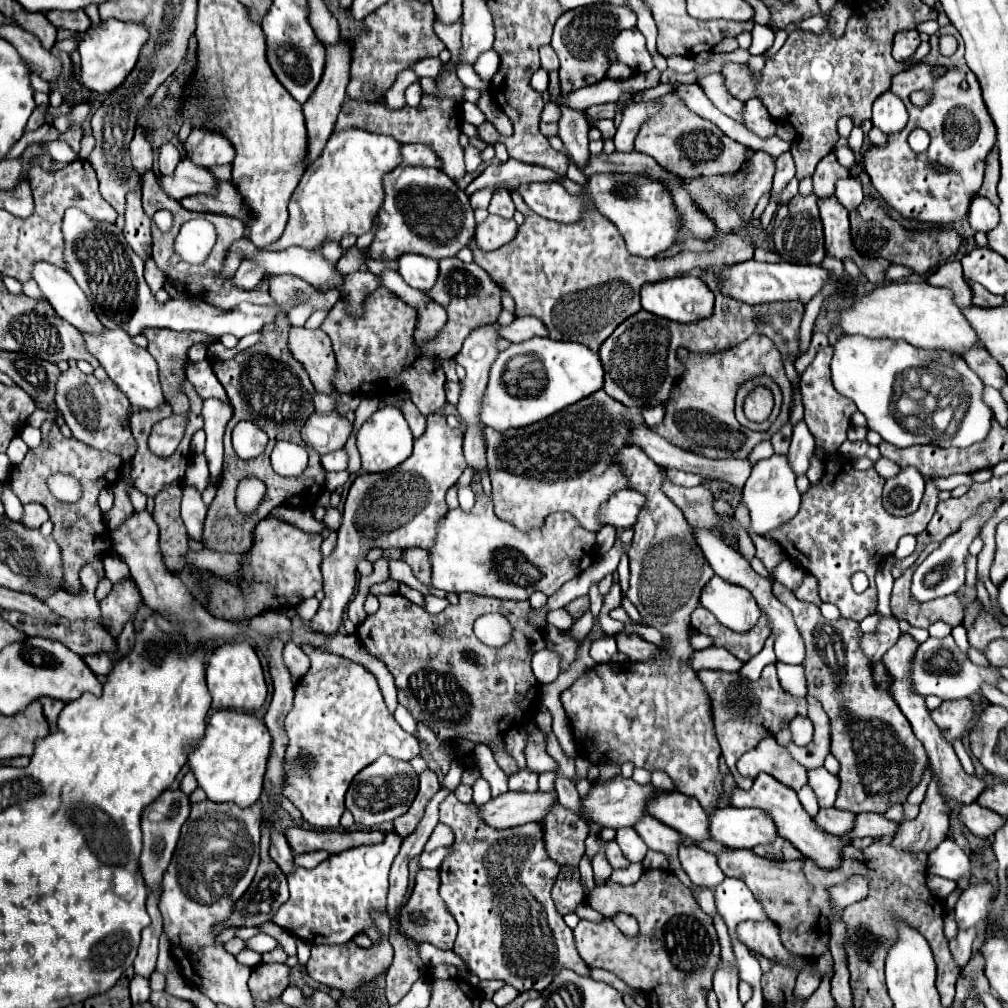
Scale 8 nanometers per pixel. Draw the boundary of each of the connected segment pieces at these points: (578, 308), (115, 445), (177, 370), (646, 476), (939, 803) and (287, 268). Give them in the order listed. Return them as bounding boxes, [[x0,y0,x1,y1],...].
[[468,190,756,352],[56,368,136,460],[142,328,218,402],[562,446,724,814],[892,780,948,852],[232,238,344,290]]

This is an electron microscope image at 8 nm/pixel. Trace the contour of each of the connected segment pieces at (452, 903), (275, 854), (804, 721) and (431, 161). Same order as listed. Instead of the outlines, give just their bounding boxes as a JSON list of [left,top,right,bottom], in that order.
[[439,794,588,992],[270,824,294,876],[790,718,814,746],[402,144,442,168]]

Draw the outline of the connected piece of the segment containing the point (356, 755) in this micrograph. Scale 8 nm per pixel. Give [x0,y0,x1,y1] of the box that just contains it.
[284,644,420,830]

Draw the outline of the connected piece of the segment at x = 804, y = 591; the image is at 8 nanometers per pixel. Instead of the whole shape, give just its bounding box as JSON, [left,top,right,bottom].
[794,574,822,606]

